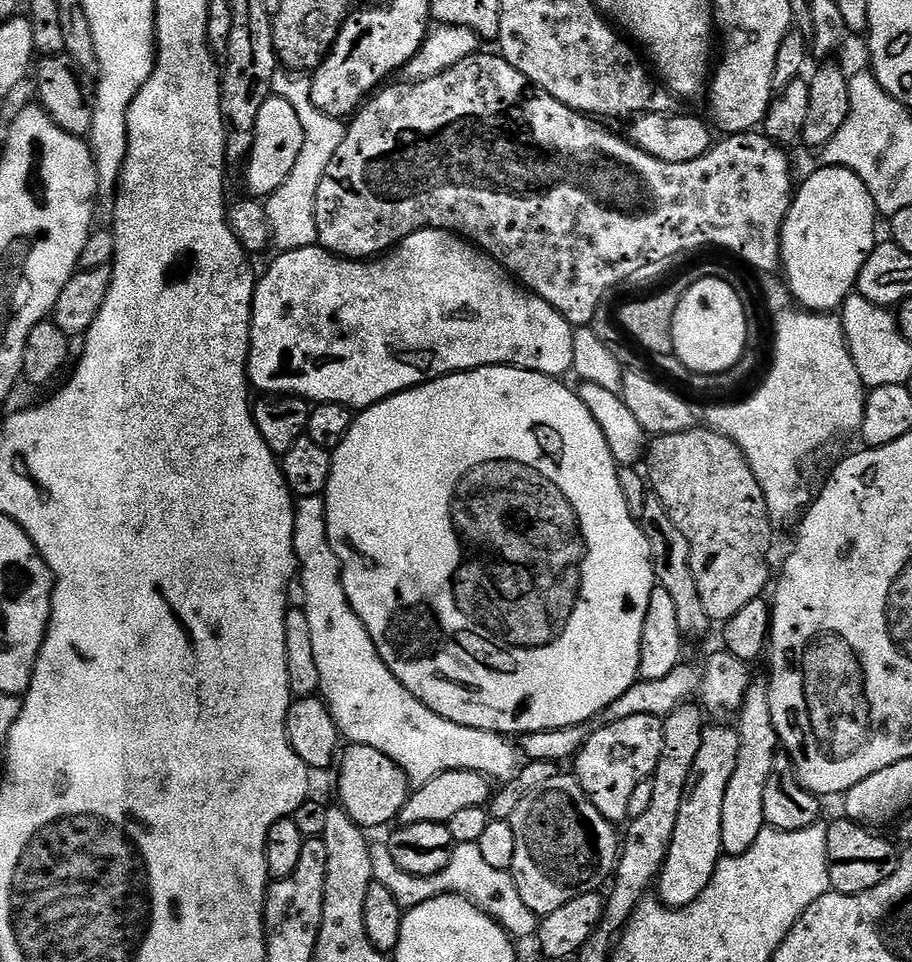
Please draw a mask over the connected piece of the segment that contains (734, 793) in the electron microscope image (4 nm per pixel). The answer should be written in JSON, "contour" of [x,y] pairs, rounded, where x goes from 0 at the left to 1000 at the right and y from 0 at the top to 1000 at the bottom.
{"contour":[[[830,702],[817,719],[816,731],[809,739],[809,796],[805,796],[805,805],[800,808],[800,817],[796,817],[796,831],[792,834],[792,879],[794,886],[800,890],[813,890],[827,879],[827,871],[840,860],[838,856],[838,835],[840,834],[840,809],[846,799],[846,787],[852,785],[856,777],[855,768],[851,762],[852,754],[849,752],[849,732],[846,723],[842,720],[842,707]]]}

